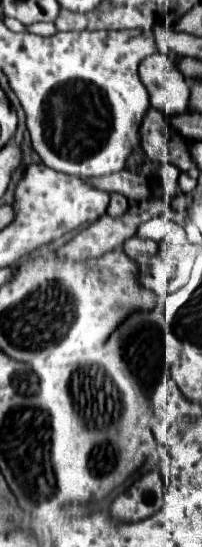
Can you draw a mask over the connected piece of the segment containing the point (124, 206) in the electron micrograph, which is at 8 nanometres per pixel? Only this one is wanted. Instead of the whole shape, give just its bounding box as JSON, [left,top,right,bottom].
[108,193,128,217]

